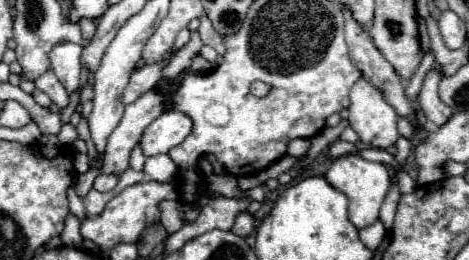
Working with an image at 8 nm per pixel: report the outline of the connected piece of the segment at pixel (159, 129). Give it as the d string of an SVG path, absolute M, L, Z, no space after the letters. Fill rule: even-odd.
M163 112L157 120L153 120L141 138L141 150L145 156L157 156L169 152L177 144L181 144L191 132L191 120L181 112Z

